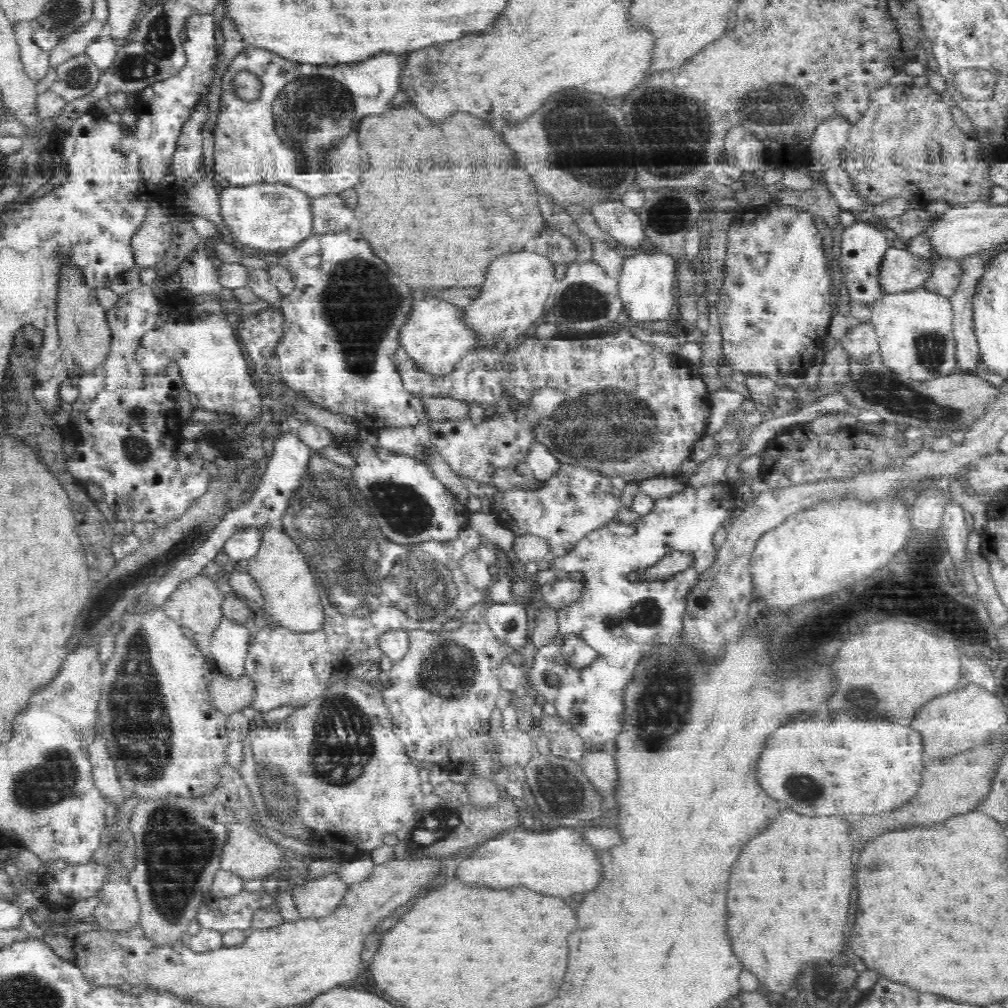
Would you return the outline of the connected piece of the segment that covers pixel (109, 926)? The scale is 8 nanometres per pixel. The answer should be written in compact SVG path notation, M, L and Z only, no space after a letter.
M114 875L108 886L98 896L101 897L101 901L91 912L91 920L98 923L101 930L120 934L132 930L139 924L140 905L134 887L129 883L128 878Z

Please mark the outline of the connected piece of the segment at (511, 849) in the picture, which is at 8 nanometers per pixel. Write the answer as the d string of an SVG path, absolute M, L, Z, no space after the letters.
M514 824L507 831L474 847L473 853L457 866L454 878L456 882L478 888L506 890L526 886L550 896L570 896L576 892L586 892L598 884L600 861L595 852L580 837L580 830L560 826L536 832L536 828L524 830L521 824Z

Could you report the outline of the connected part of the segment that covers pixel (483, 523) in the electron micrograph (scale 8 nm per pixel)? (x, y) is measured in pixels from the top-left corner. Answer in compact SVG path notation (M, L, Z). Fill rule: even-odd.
M482 510L471 513L468 526L476 529L481 538L494 544L500 552L513 550L517 534L504 526L493 512L486 513Z

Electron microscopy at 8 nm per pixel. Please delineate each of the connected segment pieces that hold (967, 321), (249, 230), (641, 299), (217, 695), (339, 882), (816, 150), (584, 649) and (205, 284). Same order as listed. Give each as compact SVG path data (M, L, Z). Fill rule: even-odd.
M976 254L967 255L960 261L964 267L964 274L956 292L950 297L954 311L954 373L974 375L978 362L983 359L973 323L973 299L977 284L985 273L984 259L980 254Z
M267 183L230 186L219 190L220 217L225 230L237 245L247 250L283 252L313 234L311 200L300 190L284 184Z
M651 247L629 249L626 252L620 266L618 290L628 319L645 322L668 318L677 301L678 263L673 254Z
M248 674L236 679L218 677L212 682L209 690L216 707L228 715L242 713L244 708L250 708L256 704L256 681Z
M328 872L311 880L294 878L290 893L300 916L308 918L308 916L330 914L340 904L347 886L338 872Z
M836 117L826 118L816 128L812 128L807 142L810 150L810 172L818 174L839 165L839 155L849 129L848 121Z
M558 634L559 652L564 662L563 668L578 670L589 666L596 658L596 650L588 645L582 634Z
M196 250L190 254L176 270L181 288L186 288L193 295L211 294L219 297L224 287L218 282L214 266L215 262L204 251Z

